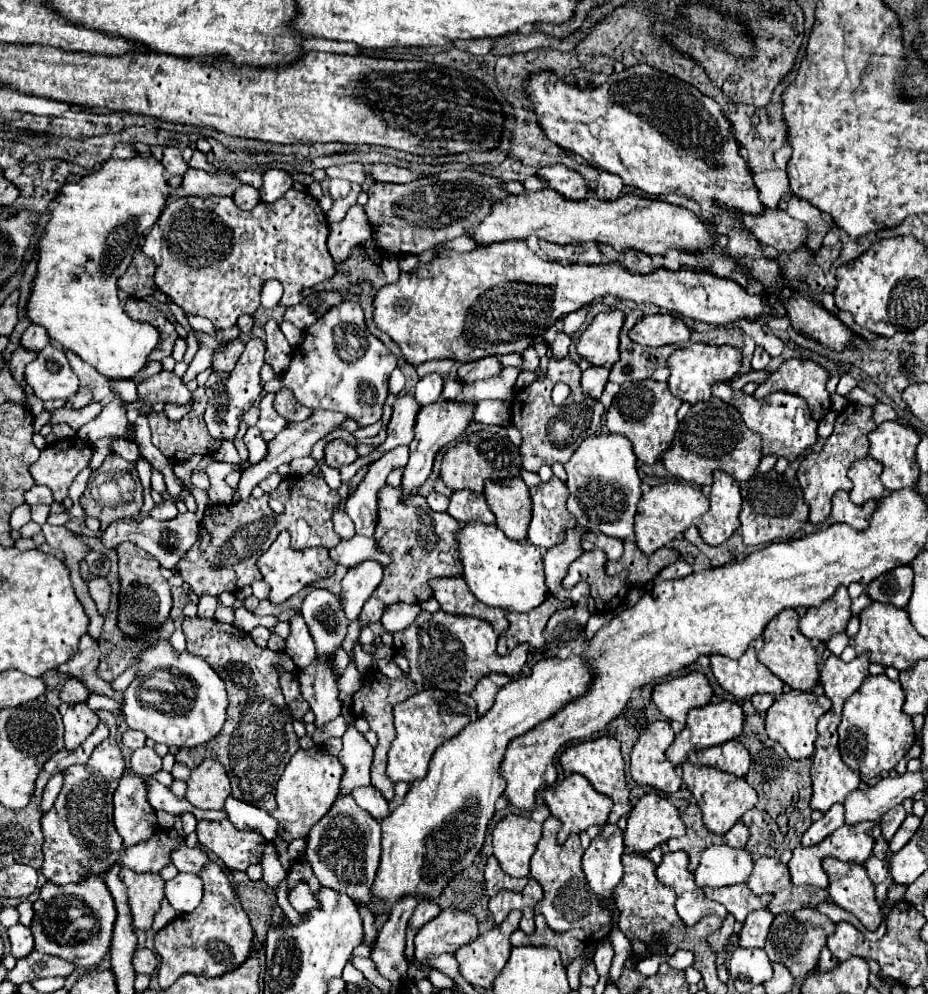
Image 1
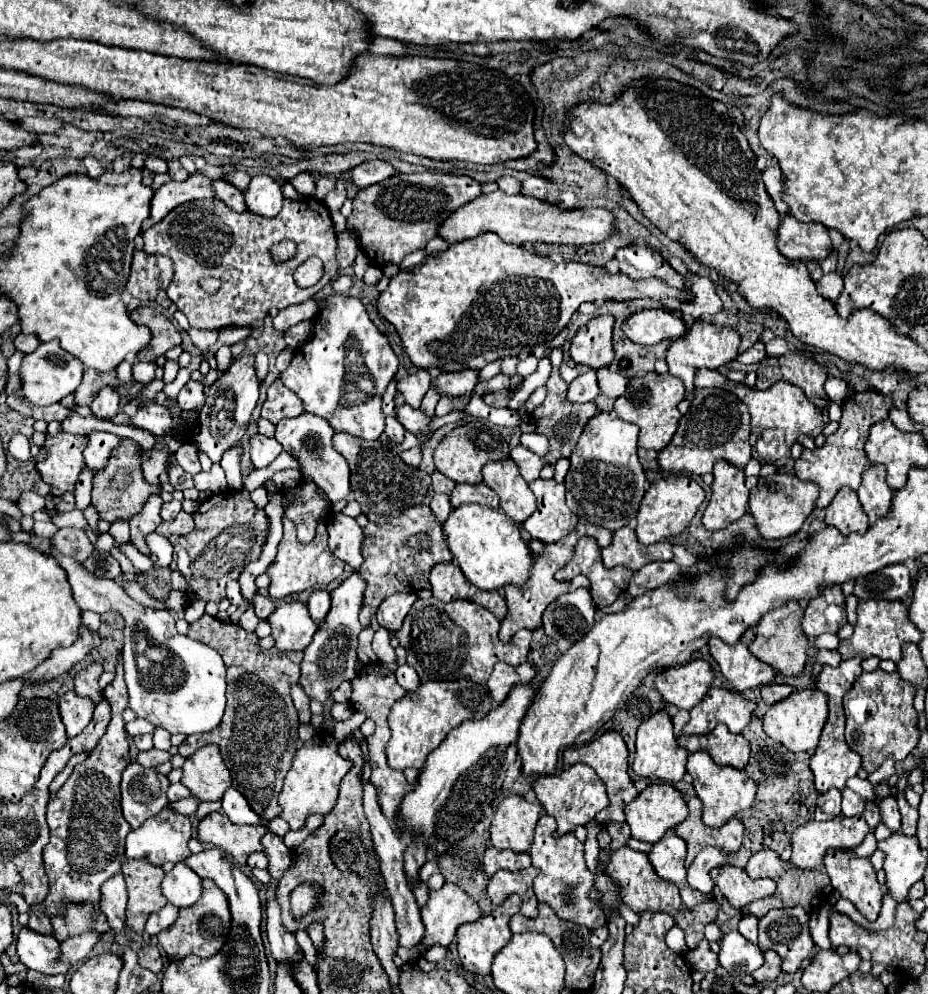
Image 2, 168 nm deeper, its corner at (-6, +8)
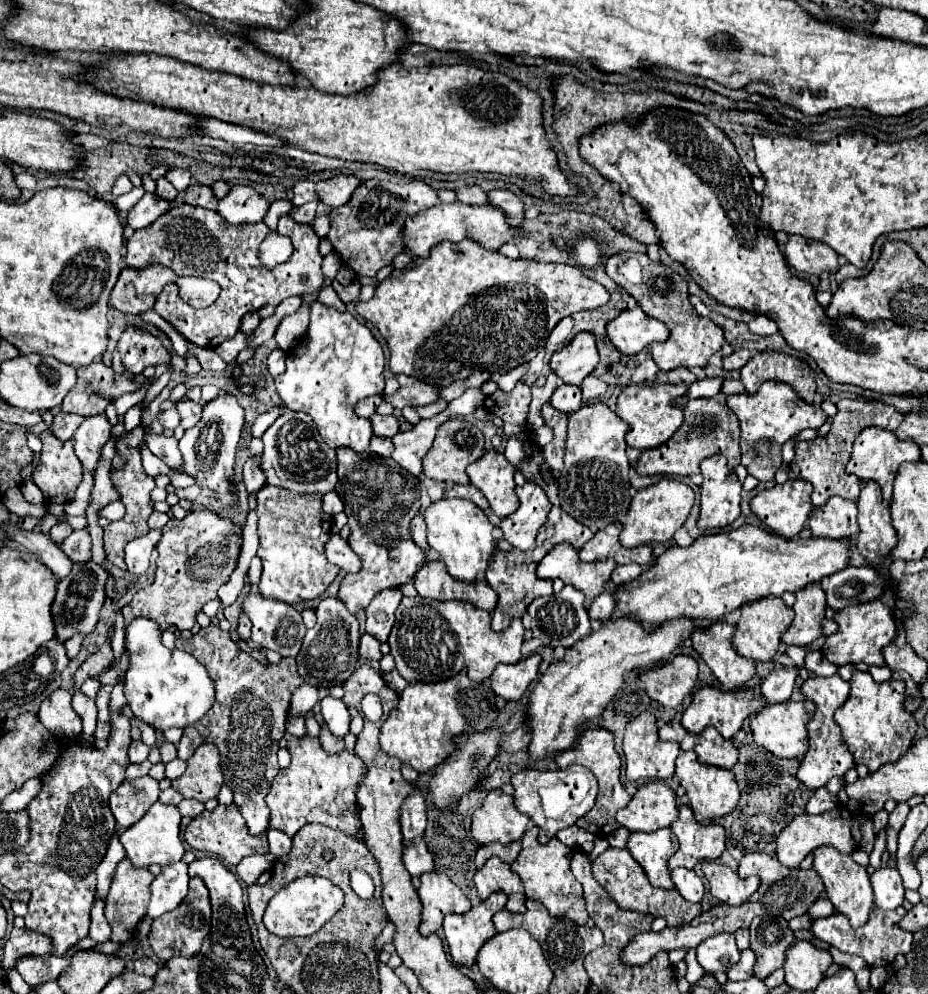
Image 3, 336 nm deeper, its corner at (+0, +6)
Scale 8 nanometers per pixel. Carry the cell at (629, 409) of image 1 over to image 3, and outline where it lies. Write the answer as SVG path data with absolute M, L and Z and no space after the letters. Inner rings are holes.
M629 384L617 398L617 416L629 424L627 444L637 450L649 450L667 442L683 424L683 410L673 406L673 400L683 394L687 394L685 384Z

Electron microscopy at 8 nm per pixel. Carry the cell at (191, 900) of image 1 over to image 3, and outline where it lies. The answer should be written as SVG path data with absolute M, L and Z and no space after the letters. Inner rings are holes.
M179 860L175 864L163 866L161 874L151 884L151 902L147 916L157 918L165 912L171 912L175 906L179 906L179 902L183 902L187 890L189 890L187 864Z

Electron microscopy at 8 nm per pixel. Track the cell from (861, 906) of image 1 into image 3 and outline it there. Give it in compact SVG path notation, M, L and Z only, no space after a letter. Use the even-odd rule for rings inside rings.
M823 846L823 848L817 848L813 852L813 868L823 878L827 896L833 902L833 906L837 908L837 912L845 914L853 928L863 926L869 918L871 908L873 908L873 890L871 890L871 884L869 884L867 868L863 868L851 856L841 854L839 850L835 850L831 846Z

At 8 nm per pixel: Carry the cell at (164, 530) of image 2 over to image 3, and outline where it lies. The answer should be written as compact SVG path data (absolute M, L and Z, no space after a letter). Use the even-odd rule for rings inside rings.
M149 530L149 534L145 534L143 538L131 540L125 546L125 562L127 562L127 570L131 574L137 574L137 568L147 568L149 566L151 552L157 546L159 538L161 538L159 530Z

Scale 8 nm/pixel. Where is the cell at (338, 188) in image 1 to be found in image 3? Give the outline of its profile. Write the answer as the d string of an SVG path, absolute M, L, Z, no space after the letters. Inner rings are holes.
M299 180L295 186L293 186L293 206L303 206L307 202L319 202L317 194L315 194L315 182L311 180Z

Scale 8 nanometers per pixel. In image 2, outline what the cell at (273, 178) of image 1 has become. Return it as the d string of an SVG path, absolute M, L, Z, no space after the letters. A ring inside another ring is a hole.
M253 176L245 194L245 206L247 212L257 216L277 216L283 206L283 194L277 180L269 176Z

